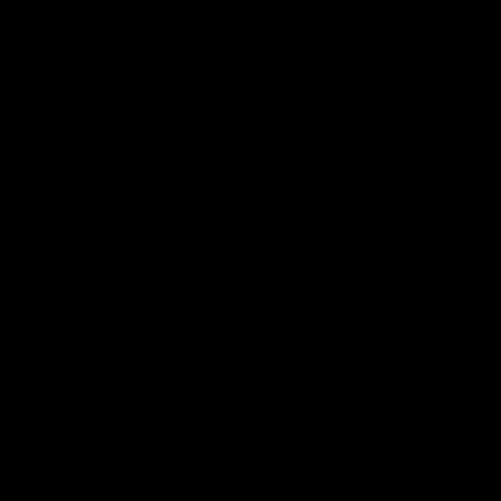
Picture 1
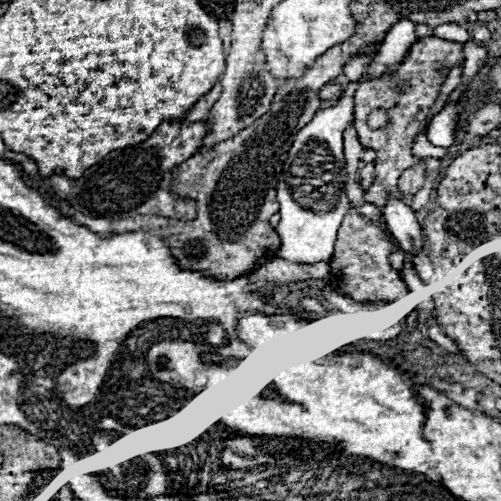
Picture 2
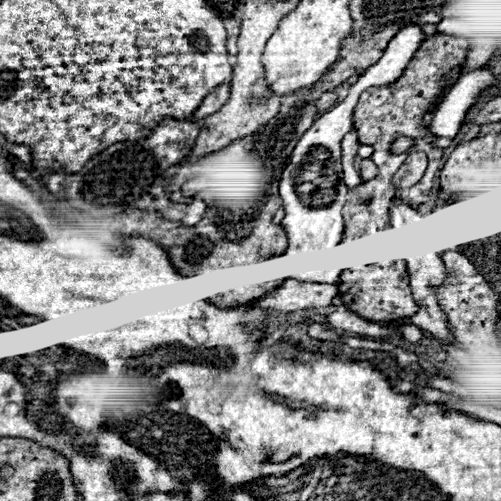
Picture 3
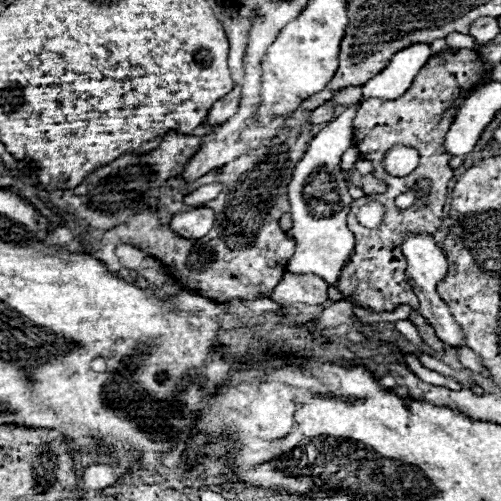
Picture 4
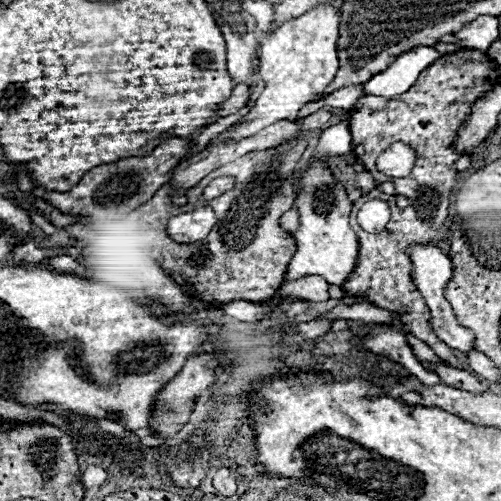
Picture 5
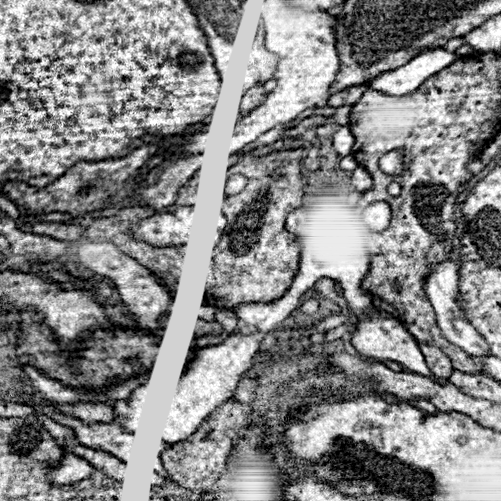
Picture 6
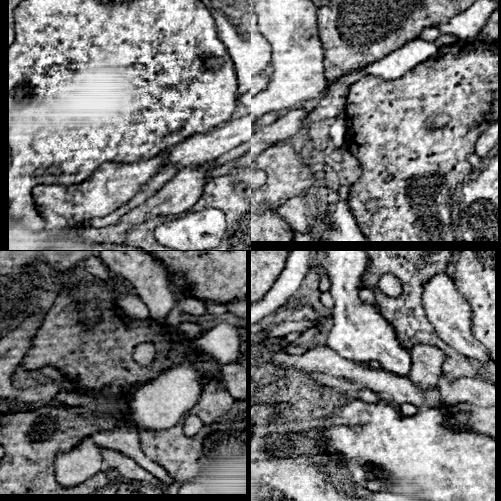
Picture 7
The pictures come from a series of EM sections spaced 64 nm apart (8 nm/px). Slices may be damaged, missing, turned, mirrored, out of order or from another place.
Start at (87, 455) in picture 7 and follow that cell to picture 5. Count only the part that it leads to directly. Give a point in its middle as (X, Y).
(94, 475)

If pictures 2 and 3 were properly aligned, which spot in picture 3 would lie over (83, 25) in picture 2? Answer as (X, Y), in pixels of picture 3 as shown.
(80, 14)

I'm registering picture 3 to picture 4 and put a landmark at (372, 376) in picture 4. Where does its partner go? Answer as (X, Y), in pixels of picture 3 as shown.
(375, 385)

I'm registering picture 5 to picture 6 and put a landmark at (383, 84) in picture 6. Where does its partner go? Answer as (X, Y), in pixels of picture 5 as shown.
(377, 83)

